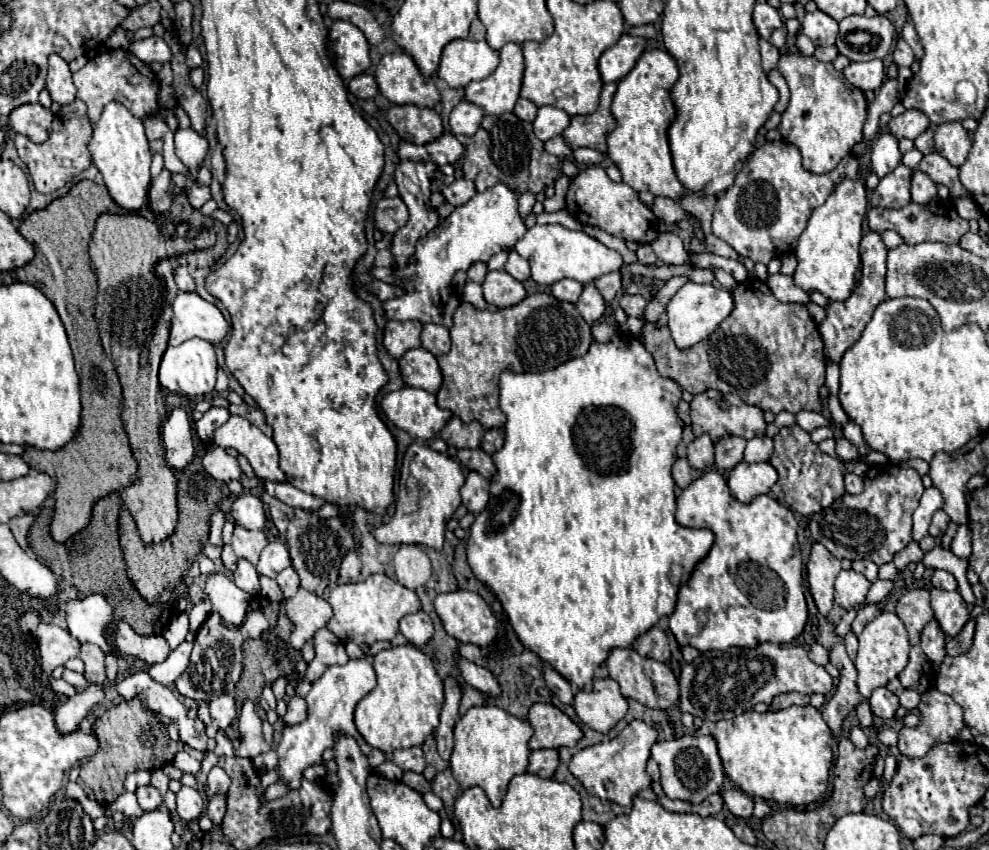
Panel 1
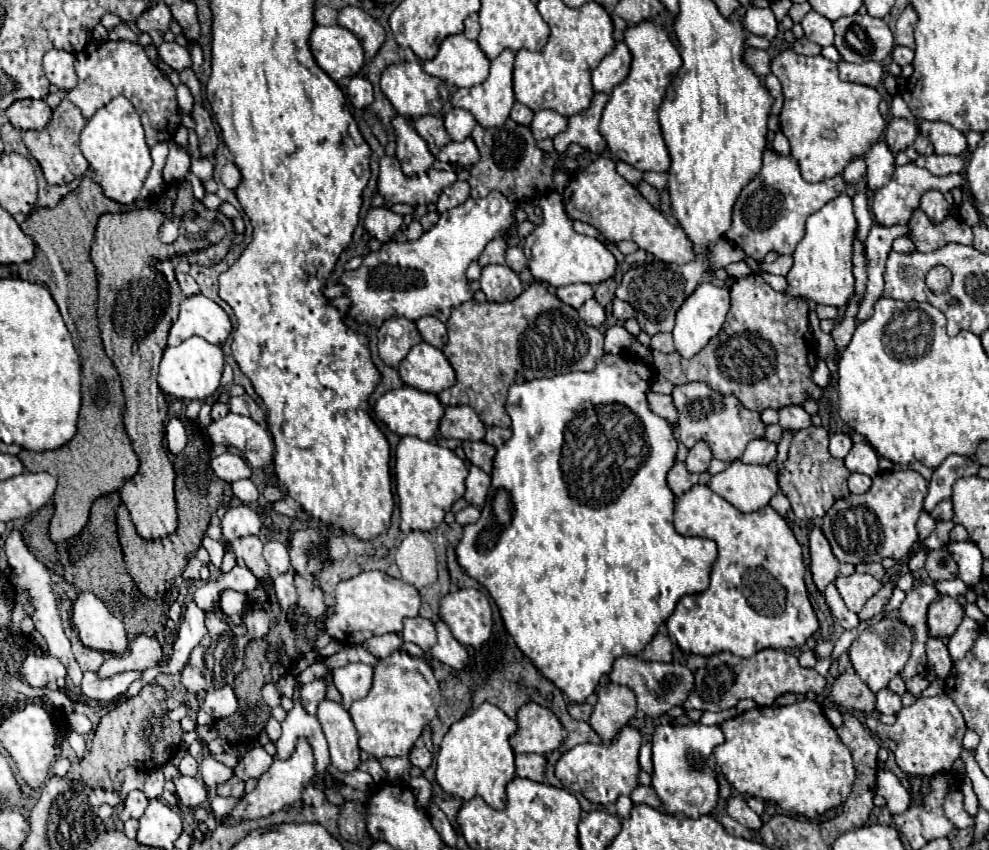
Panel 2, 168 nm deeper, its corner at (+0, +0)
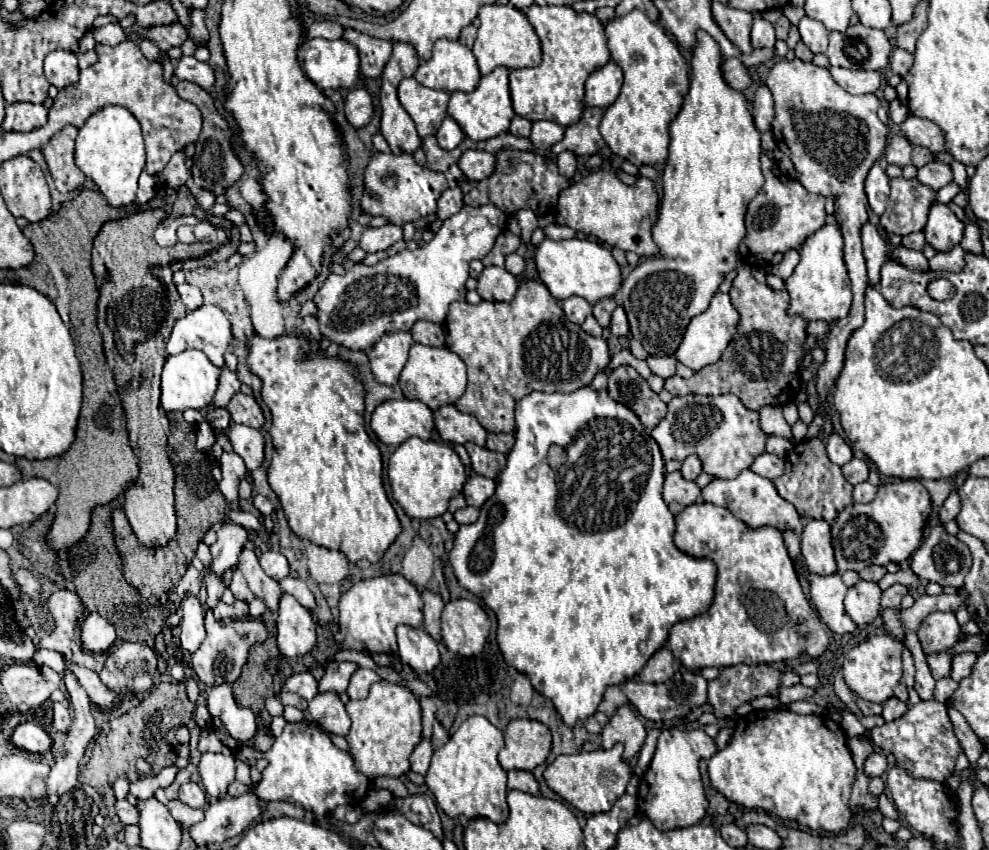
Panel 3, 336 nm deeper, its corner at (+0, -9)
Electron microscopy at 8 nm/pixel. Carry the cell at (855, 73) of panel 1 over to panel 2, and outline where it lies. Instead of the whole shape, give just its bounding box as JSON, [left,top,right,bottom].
[838,61,882,87]

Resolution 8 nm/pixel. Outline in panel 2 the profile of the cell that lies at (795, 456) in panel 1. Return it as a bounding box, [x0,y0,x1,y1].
[778,425,850,519]

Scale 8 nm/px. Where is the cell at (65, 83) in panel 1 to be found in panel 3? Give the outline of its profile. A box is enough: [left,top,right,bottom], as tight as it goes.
[44,50,78,90]

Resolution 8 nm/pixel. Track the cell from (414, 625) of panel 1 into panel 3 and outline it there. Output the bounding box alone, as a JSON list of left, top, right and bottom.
[398,626,440,672]

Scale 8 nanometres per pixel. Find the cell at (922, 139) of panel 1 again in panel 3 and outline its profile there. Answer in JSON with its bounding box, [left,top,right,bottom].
[912,146,934,168]

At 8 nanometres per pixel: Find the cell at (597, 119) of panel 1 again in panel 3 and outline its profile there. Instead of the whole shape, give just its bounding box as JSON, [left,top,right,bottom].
[554,108,606,156]

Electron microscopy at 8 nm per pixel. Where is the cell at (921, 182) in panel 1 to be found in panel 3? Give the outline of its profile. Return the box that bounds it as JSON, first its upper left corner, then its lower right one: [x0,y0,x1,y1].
[924,202,964,252]

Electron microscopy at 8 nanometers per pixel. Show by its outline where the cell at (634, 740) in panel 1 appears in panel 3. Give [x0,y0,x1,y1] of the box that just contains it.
[544,744,632,814]

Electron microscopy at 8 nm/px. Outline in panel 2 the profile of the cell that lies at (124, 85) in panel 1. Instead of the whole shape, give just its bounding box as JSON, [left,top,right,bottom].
[64,41,180,147]

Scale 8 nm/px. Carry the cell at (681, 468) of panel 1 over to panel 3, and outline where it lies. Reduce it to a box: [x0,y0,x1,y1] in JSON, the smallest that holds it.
[664,472,700,506]

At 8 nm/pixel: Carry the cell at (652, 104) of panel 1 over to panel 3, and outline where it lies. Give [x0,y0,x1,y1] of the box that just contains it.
[600,10,689,164]

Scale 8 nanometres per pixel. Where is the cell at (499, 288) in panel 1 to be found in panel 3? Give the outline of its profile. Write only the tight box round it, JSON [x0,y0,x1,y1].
[478,266,518,302]

